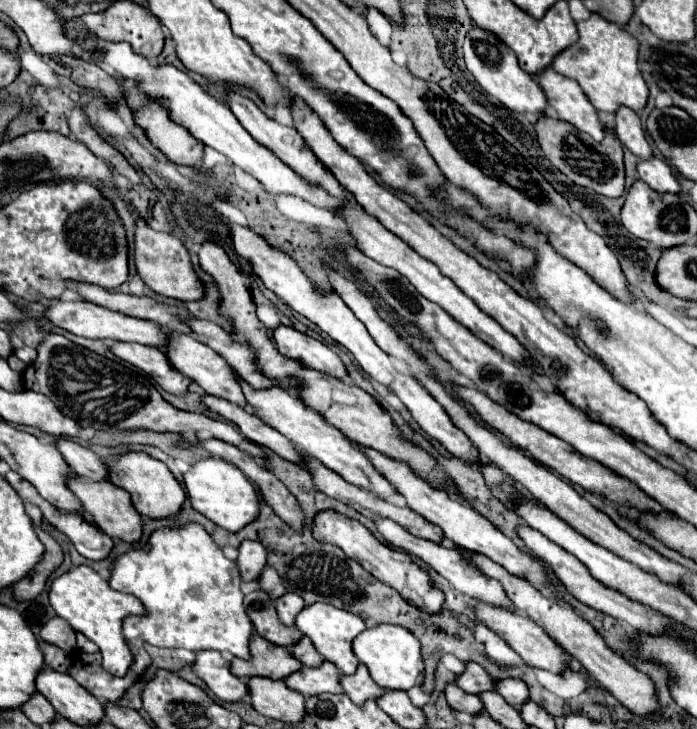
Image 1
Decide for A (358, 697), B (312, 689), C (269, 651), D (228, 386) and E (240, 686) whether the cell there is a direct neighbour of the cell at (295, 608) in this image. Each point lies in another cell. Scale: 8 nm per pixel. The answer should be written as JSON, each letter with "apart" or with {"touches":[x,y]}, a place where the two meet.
{"A":"apart","B":"apart","C":"apart","D":"apart","E":"apart"}

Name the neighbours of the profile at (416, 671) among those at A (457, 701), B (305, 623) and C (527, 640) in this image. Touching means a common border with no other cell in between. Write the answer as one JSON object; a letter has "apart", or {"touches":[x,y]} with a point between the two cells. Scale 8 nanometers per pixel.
{"A":"apart","B":{"touches":[353,648]},"C":"apart"}

